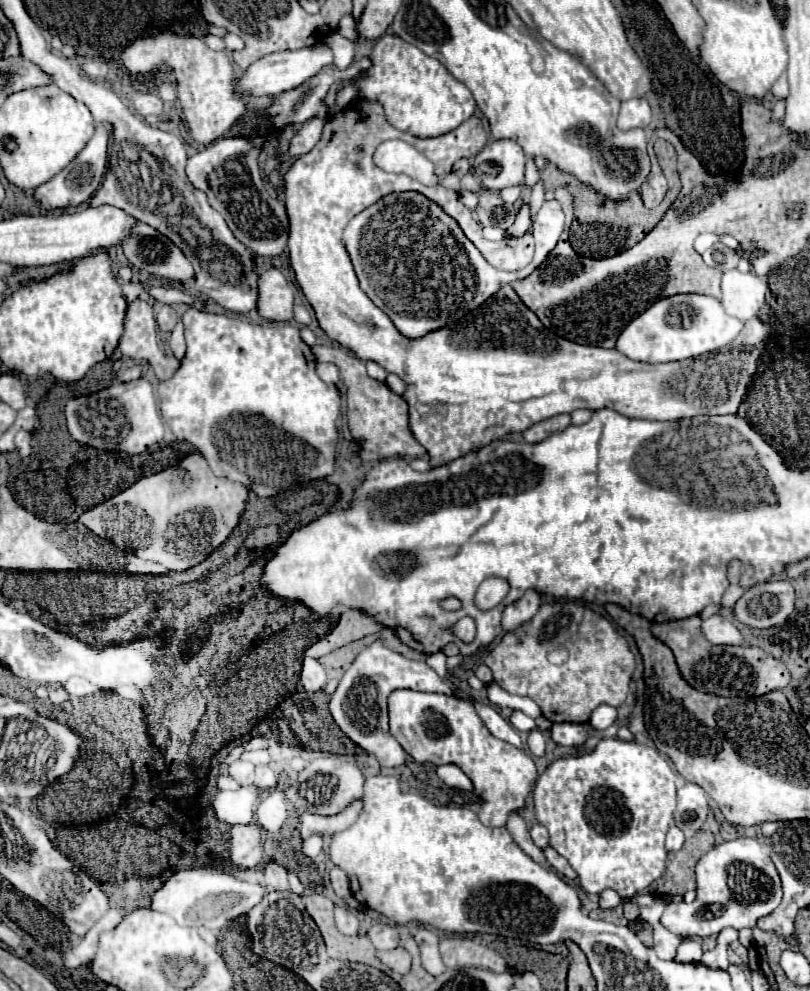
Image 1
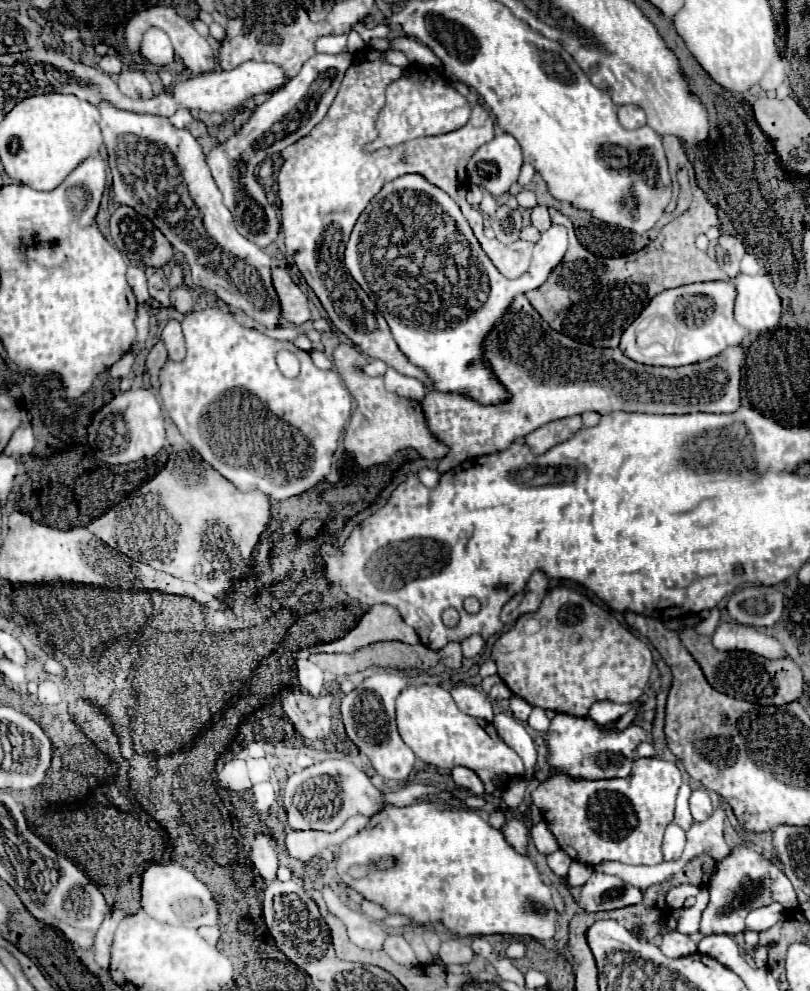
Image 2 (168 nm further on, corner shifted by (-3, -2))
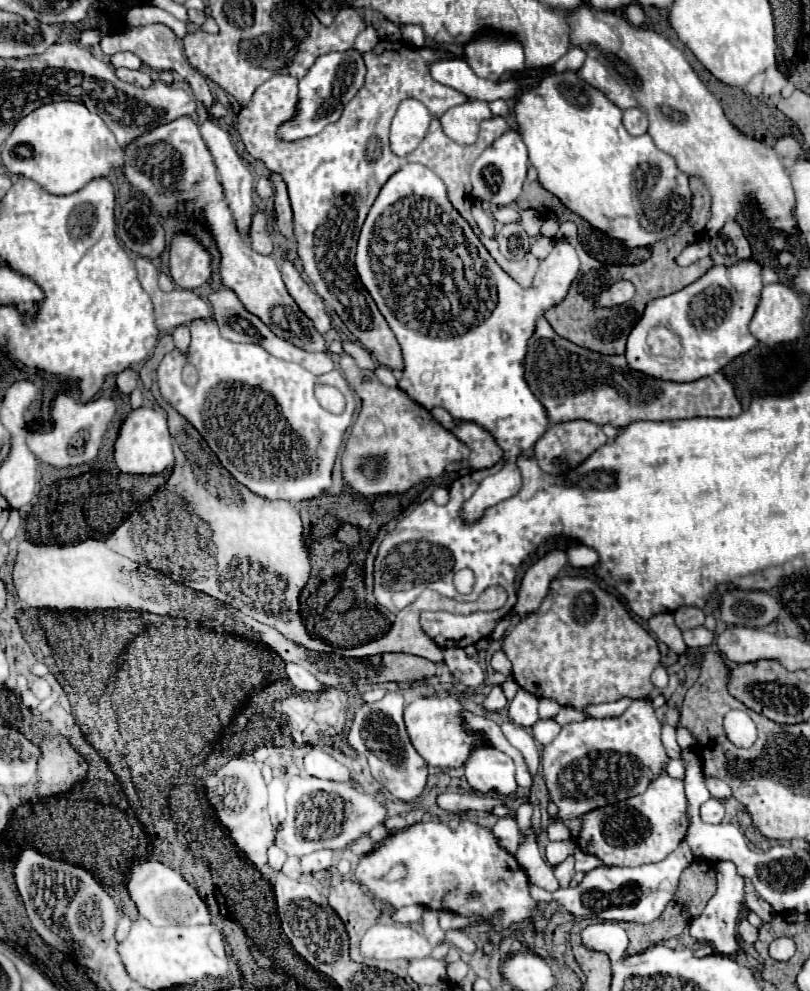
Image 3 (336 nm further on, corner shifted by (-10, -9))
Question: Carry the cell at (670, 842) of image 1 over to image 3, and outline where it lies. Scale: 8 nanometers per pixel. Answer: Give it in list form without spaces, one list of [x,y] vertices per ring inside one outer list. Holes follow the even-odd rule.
[[[685,841],[667,855],[661,863],[655,865],[643,865],[643,867],[597,867],[591,869],[585,879],[577,887],[557,889],[553,893],[553,899],[561,901],[561,905],[585,919],[585,917],[599,917],[607,921],[635,921],[635,923],[651,923],[655,921],[665,905],[671,901],[673,893],[677,891],[679,875],[685,867],[693,863],[691,847],[687,847]]]

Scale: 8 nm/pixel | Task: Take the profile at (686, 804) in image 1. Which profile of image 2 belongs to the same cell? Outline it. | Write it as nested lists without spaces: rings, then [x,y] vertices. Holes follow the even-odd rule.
[[[694,790],[690,796],[690,812],[696,822],[706,820],[712,814],[712,802],[706,790]]]

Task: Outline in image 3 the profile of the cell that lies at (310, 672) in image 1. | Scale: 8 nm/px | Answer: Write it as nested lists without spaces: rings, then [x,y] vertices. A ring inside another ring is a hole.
[[[287,663],[285,673],[287,673],[289,681],[295,685],[295,689],[299,689],[299,691],[307,691],[307,693],[323,691],[323,685],[317,681],[317,677],[311,675],[307,669],[303,669],[297,663]]]

